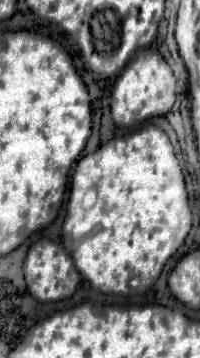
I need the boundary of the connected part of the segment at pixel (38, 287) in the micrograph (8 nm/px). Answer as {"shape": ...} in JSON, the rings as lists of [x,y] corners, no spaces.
{"shape":[[[39,240],[29,248],[29,254],[27,254],[25,264],[23,264],[23,276],[25,276],[25,284],[27,284],[29,294],[37,302],[67,300],[75,294],[77,284],[81,280],[77,274],[77,268],[73,266],[73,260],[69,258],[69,254],[65,254],[63,246],[53,242],[53,240]]]}

